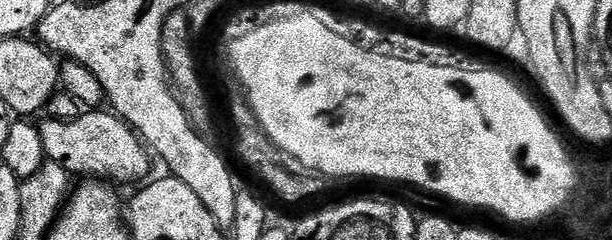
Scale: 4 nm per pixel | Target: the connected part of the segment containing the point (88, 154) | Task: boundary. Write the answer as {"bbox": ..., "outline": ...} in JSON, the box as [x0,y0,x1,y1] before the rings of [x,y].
{"bbox":[37,111,151,183],"outline":[[[82,111],[71,121],[47,116],[37,122],[40,143],[44,143],[46,160],[60,163],[78,179],[105,179],[110,183],[138,181],[142,183],[151,176],[151,154],[143,140],[113,111]]]}

